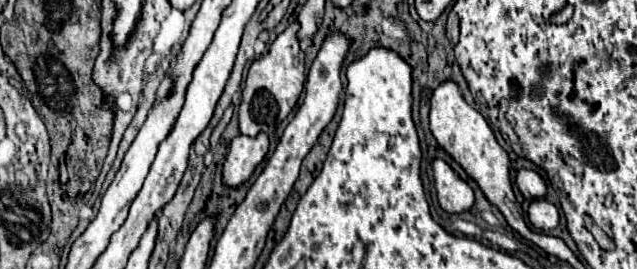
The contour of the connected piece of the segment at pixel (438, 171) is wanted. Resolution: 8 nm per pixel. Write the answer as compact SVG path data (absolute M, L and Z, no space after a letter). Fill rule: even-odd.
M442 159L434 161L434 185L438 203L446 213L464 213L474 203L474 191Z

